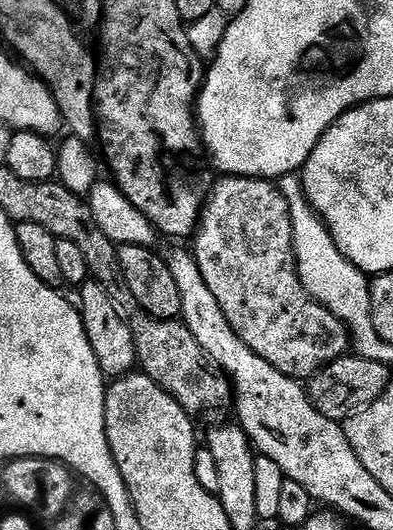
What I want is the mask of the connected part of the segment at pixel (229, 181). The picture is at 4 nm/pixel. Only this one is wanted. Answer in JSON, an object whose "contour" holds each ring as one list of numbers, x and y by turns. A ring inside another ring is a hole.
{"contour":[[224,175,216,186,211,186,202,210,202,224,195,234,194,256,206,287,218,299,230,327,254,351,262,355,270,367,278,367,282,375,297,379,311,379,321,373,350,349,347,327,326,307,322,307,306,291,296,266,292,206,289,194,284,193,272,179,234,177]]}

